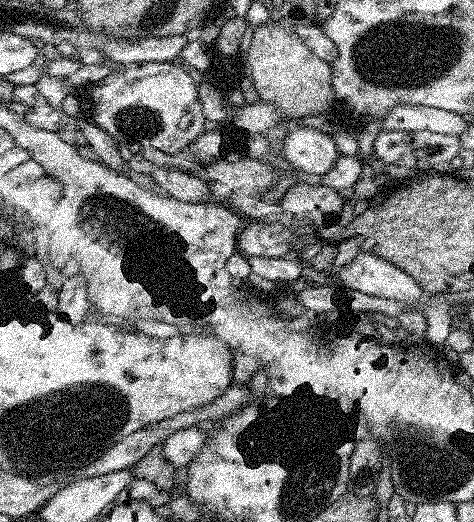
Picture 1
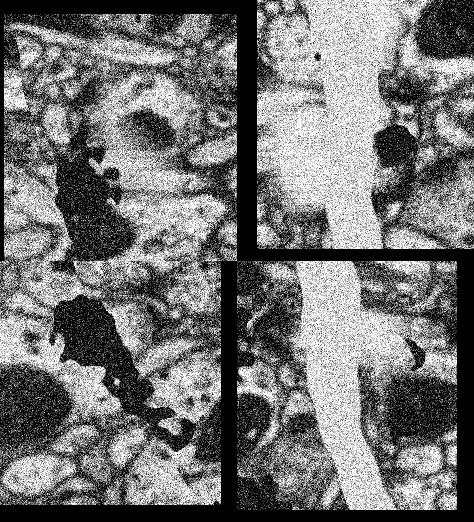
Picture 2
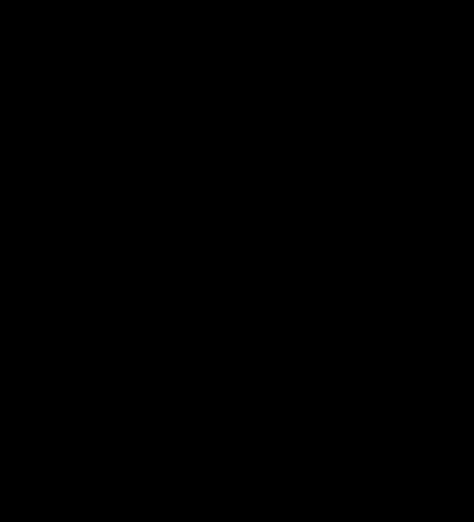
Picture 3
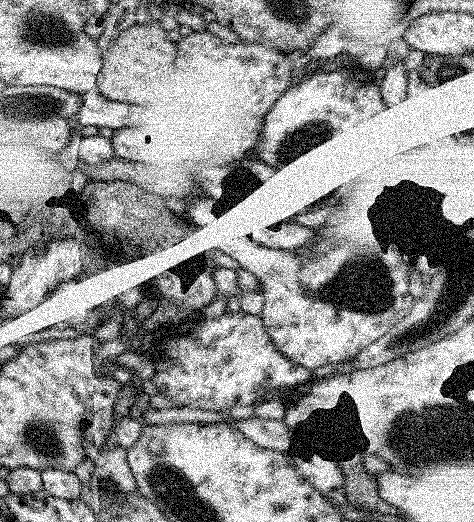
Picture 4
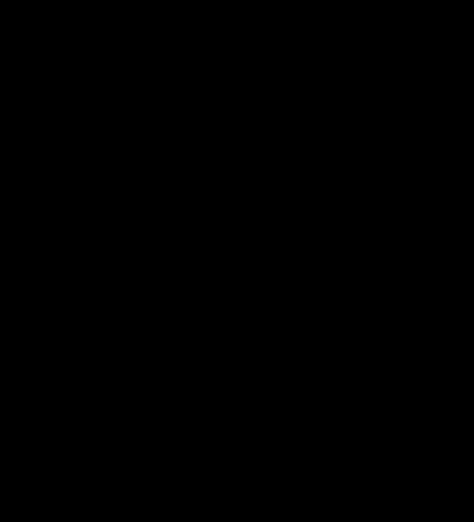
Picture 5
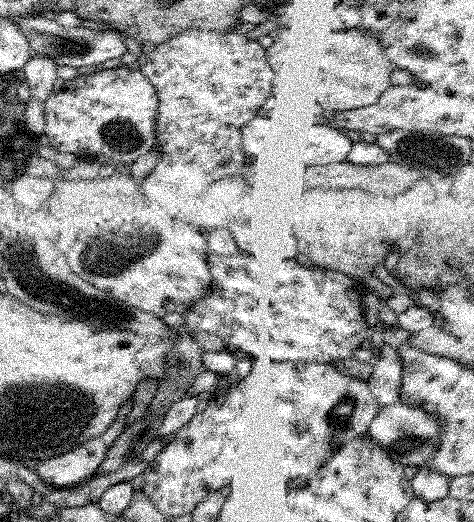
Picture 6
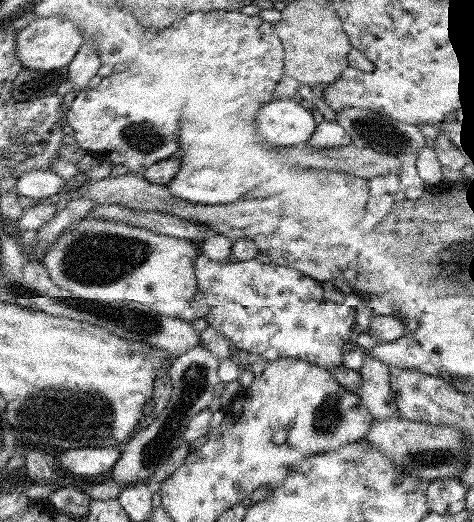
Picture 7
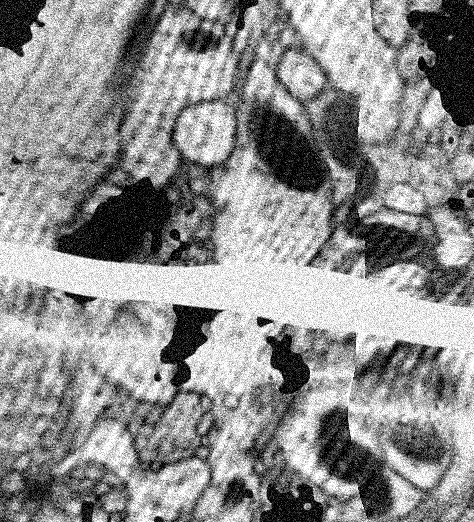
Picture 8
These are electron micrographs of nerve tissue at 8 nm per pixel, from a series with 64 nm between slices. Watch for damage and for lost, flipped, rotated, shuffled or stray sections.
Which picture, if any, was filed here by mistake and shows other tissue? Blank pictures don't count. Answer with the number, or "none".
8

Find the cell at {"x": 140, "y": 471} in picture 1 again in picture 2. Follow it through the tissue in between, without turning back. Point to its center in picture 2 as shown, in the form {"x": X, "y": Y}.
{"x": 93, "y": 465}

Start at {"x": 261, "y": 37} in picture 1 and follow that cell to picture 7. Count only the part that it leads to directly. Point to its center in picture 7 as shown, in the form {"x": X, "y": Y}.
{"x": 315, "y": 47}

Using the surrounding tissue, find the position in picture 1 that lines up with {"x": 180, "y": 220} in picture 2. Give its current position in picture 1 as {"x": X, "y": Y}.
{"x": 202, "y": 228}

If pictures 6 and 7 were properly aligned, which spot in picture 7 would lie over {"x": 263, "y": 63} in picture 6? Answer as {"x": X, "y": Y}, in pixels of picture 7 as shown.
{"x": 271, "y": 39}

